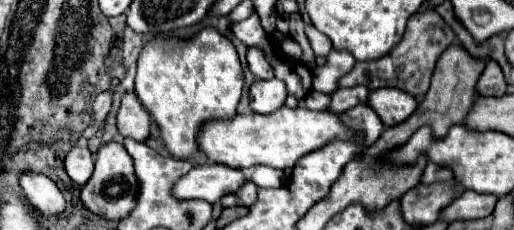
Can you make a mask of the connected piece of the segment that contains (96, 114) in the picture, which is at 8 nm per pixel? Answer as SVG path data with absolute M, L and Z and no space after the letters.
M112 77L112 89L100 93L93 103L93 114L90 127L92 129L100 129L106 119L106 115L110 113L112 107L112 93L114 93L114 87L118 85L120 81L116 77Z

